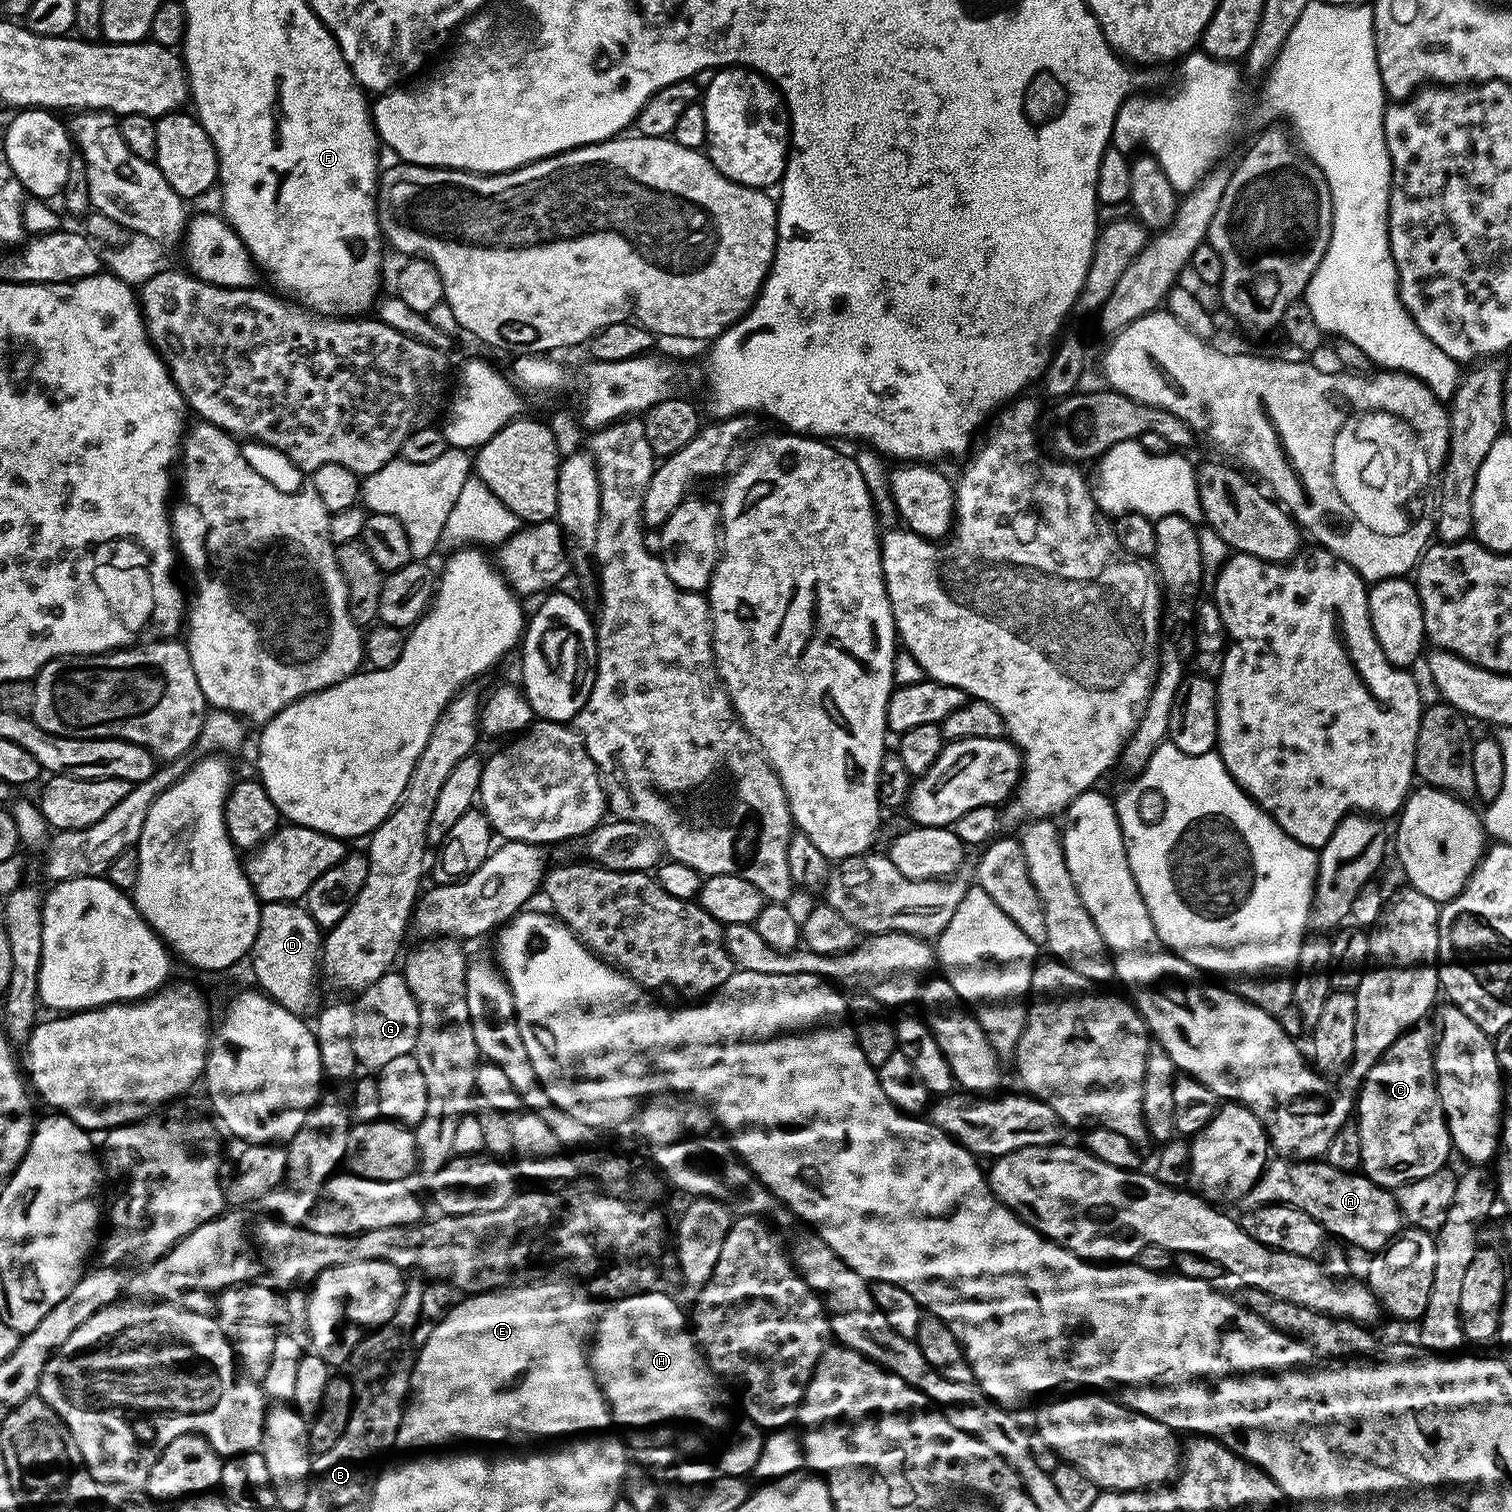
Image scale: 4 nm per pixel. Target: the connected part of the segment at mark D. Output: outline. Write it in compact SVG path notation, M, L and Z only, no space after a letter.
M296 902L261 905L250 961L257 985L269 999L291 1013L306 1015L316 1000L315 978L318 978L321 956L322 930L310 918L307 908Z

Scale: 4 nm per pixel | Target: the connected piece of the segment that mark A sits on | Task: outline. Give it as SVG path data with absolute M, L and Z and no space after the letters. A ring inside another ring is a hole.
M1291 1158L1269 1159L1258 1182L1254 1182L1254 1186L1250 1186L1250 1190L1242 1200L1248 1208L1257 1208L1267 1204L1294 1206L1298 1210L1310 1214L1310 1218L1314 1218L1314 1222L1321 1224L1329 1237L1337 1236L1338 1239L1345 1240L1346 1243L1368 1252L1367 1254L1375 1254L1388 1247L1400 1235L1406 1224L1400 1207L1396 1205L1395 1195L1389 1189L1380 1187L1359 1171L1343 1172L1320 1158L1303 1162Z

